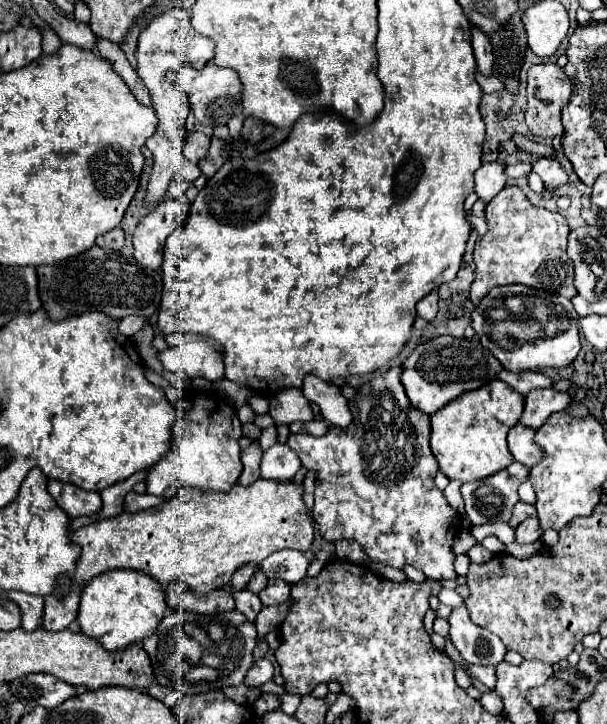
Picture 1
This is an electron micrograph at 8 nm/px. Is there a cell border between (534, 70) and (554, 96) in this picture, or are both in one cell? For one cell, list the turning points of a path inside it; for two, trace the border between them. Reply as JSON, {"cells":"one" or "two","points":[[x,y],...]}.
{"cells":"one","points":[[547,85]]}

